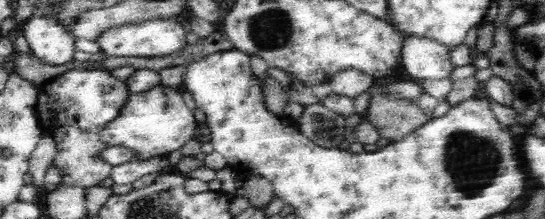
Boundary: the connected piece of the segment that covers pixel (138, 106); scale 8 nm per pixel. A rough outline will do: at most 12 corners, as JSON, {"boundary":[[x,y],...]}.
{"boundary":[[180,89],[131,93],[97,133],[134,150],[167,157],[195,139],[198,122]]}

